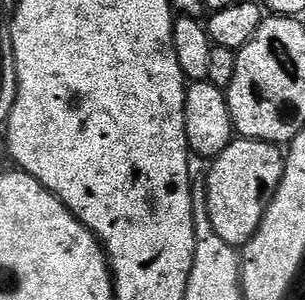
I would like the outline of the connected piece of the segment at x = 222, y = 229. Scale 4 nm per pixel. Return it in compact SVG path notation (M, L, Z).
M235 137L209 163L210 175L205 175L207 212L212 228L228 245L245 246L256 232L266 211L266 203L282 179L284 154L275 143Z

